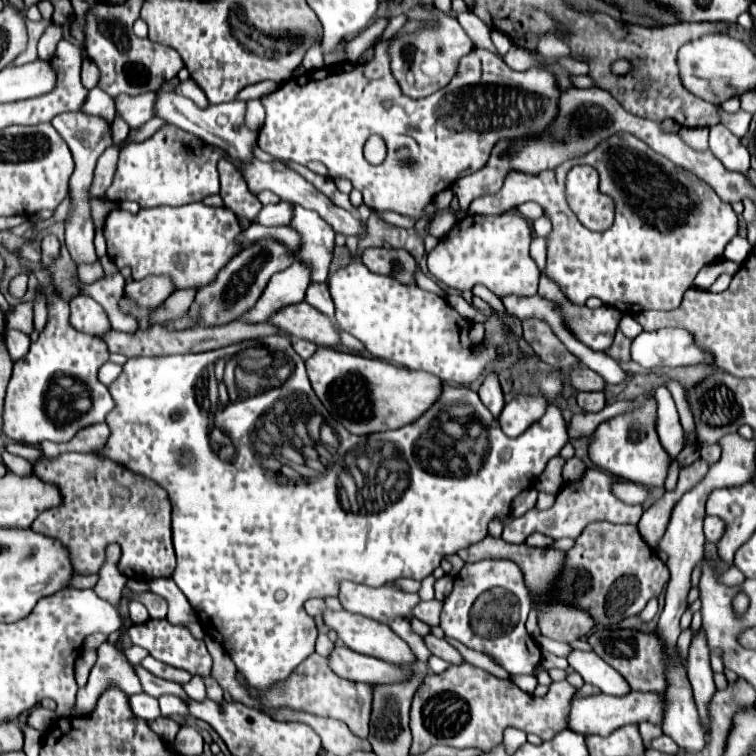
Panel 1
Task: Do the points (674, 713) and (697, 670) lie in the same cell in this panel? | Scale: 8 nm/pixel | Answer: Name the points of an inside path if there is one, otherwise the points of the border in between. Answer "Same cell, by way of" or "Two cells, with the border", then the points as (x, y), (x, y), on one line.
Two cells, with the border (685, 667), (693, 690), (693, 695), (696, 703), (696, 710), (698, 710), (699, 712), (700, 724), (704, 726), (704, 730), (706, 732)

